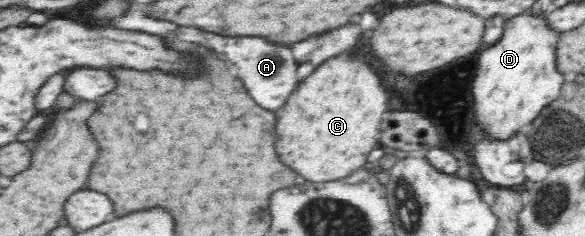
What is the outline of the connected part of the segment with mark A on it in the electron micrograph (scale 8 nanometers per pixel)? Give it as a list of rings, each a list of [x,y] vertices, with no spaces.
[[[198,29],[198,35],[206,39],[210,49],[218,53],[222,59],[232,63],[236,67],[236,75],[242,79],[244,87],[252,95],[252,99],[266,107],[266,109],[278,109],[280,105],[288,99],[288,95],[295,89],[298,83],[296,77],[296,59],[292,55],[290,47],[270,43],[266,37],[226,37],[226,35],[216,35]]]

